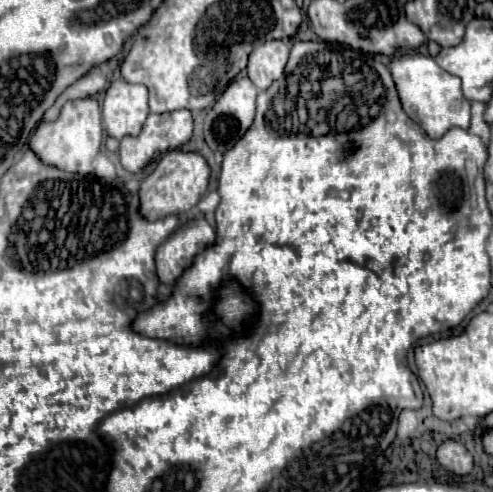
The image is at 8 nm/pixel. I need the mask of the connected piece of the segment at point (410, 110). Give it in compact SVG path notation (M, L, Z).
M398 54L390 60L390 72L398 88L398 96L406 114L422 126L430 138L442 138L450 128L470 126L470 100L460 90L460 80L442 70L436 60L428 54Z

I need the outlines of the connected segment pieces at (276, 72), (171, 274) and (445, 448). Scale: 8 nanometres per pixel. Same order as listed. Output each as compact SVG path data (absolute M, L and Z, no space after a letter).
M270 40L252 50L248 58L248 78L258 90L268 90L270 84L284 74L290 48L282 40Z
M188 220L176 230L156 252L156 272L162 284L174 286L184 270L194 262L194 256L216 240L214 228L206 220Z
M444 440L436 450L438 462L456 476L466 476L472 470L472 456L458 440Z

